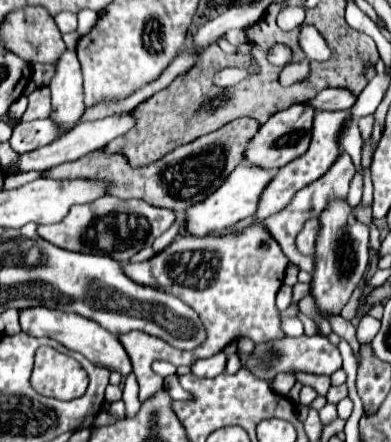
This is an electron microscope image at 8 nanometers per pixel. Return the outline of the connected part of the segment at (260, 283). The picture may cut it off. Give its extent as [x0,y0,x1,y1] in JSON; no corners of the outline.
[119,225,289,401]

